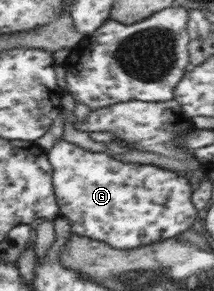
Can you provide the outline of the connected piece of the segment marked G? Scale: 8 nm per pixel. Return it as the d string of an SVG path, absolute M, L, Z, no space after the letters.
M62 139L45 151L51 165L51 182L59 215L69 221L74 234L107 243L116 250L132 250L182 233L197 217L191 202L192 187L184 176L153 164L125 163L103 152L90 152Z

